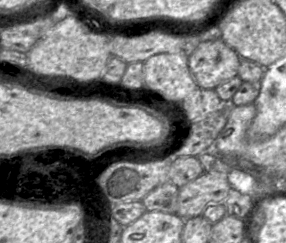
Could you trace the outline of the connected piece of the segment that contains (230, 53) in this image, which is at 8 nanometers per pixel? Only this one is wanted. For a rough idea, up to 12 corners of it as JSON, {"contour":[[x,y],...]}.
{"contour":[[221,38],[188,52],[198,88],[238,76],[241,59]]}

